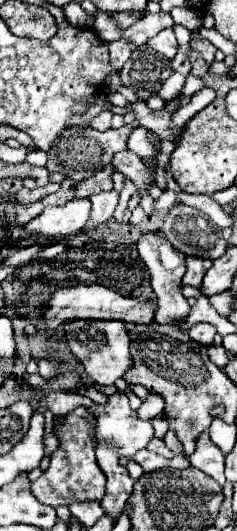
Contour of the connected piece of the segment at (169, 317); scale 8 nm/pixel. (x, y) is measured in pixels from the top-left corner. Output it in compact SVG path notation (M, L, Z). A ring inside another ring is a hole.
M143 233L141 241L137 243L139 257L147 265L151 273L151 289L157 295L157 311L155 311L155 321L165 325L177 325L177 319L185 317L189 313L189 303L181 295L181 273L185 273L185 255L181 251L175 251L173 245L169 245L167 239L161 239L157 233Z

